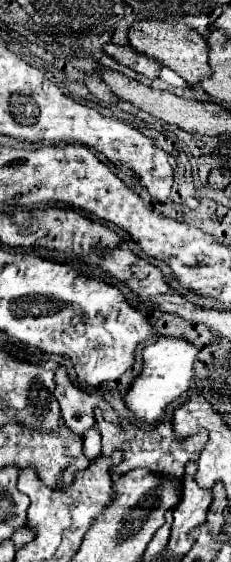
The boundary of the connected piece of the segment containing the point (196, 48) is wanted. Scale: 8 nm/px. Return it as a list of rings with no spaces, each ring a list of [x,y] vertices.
[[[141,20],[141,22],[133,22],[129,32],[129,42],[135,50],[141,50],[145,54],[151,54],[151,58],[157,58],[157,62],[161,62],[163,66],[171,68],[173,72],[177,72],[181,78],[185,78],[189,82],[189,86],[195,86],[201,78],[209,76],[209,64],[207,64],[207,44],[203,40],[203,36],[189,28],[187,24],[179,22],[165,22],[165,20]]]

